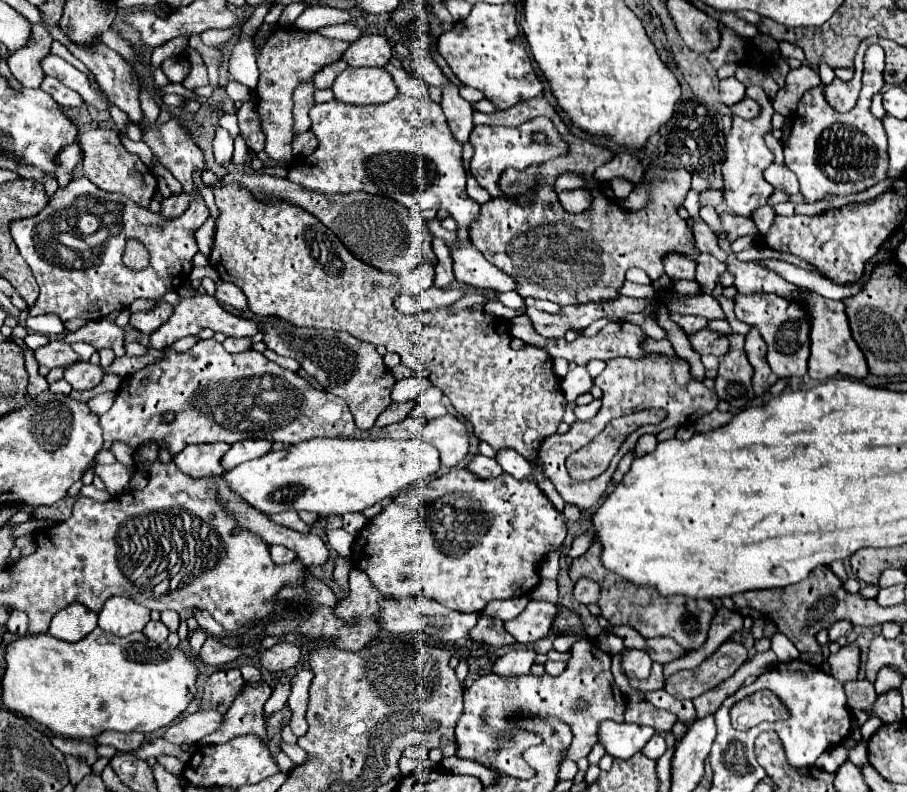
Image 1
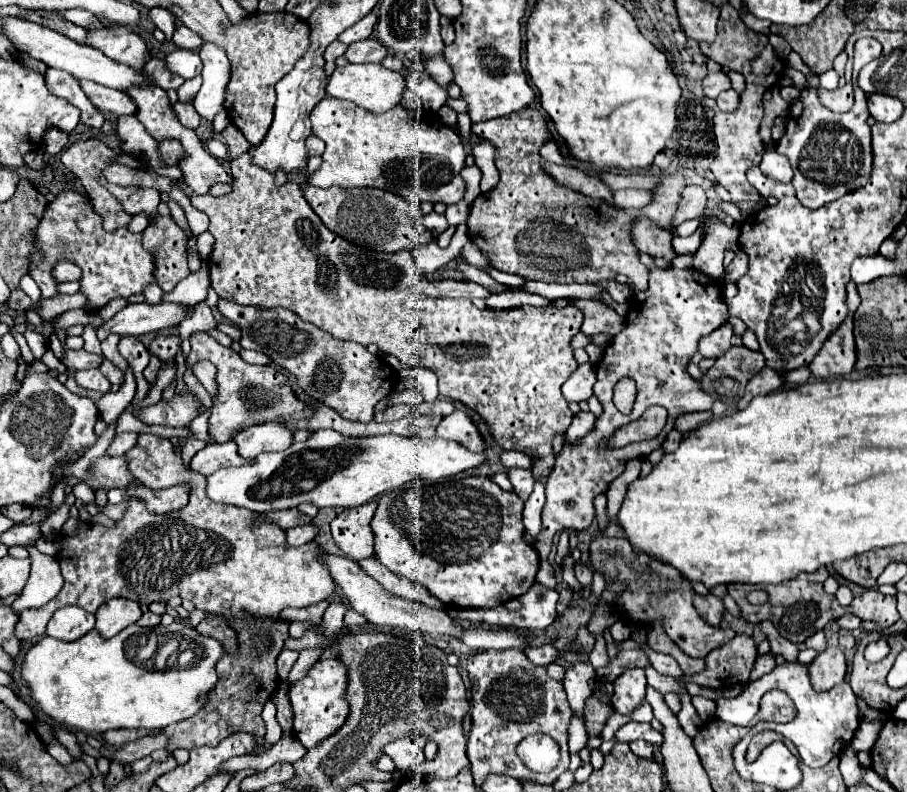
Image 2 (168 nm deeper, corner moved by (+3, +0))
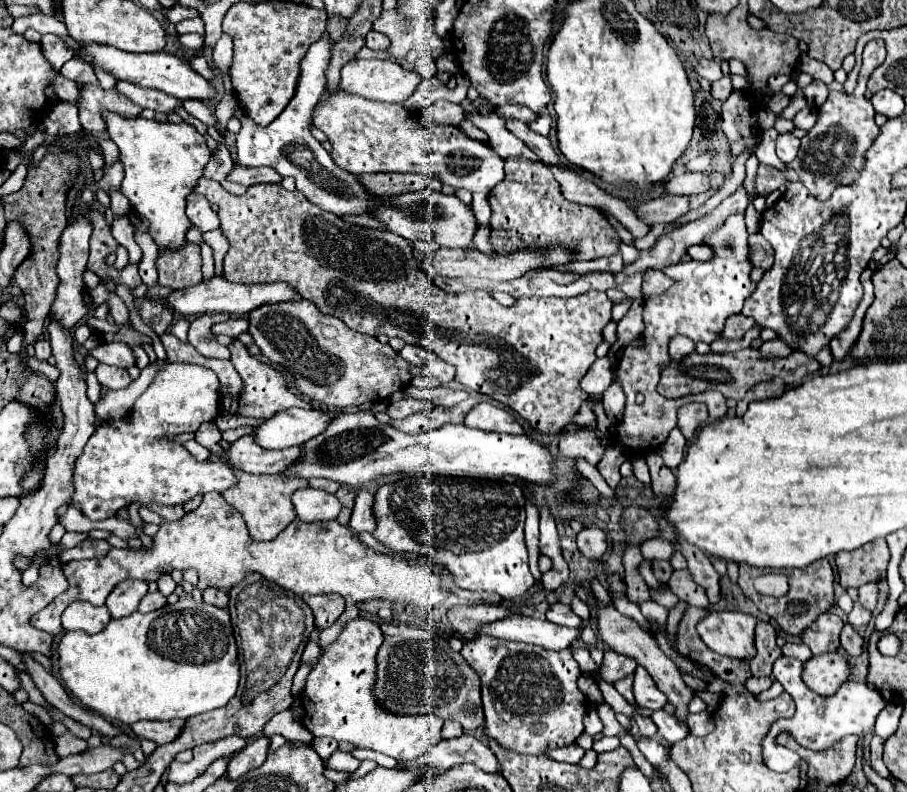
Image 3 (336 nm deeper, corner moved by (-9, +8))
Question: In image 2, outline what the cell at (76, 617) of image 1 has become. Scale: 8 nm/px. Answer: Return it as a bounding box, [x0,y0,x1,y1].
[46,607,94,641]

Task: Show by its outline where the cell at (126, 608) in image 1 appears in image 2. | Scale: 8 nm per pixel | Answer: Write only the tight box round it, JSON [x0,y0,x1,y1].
[96,599,142,637]

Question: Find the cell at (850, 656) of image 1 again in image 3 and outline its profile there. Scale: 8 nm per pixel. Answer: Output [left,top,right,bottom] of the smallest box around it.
[802,651,850,695]

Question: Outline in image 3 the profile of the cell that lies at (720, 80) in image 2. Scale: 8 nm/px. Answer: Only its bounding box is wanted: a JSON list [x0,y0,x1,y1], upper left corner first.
[696,59,722,81]

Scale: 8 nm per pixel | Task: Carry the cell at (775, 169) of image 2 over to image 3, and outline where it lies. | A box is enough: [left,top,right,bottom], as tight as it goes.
[776,133,800,163]

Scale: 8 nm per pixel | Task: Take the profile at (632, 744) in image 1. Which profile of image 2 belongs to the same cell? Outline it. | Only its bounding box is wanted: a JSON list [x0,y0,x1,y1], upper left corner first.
[616,721,662,745]

